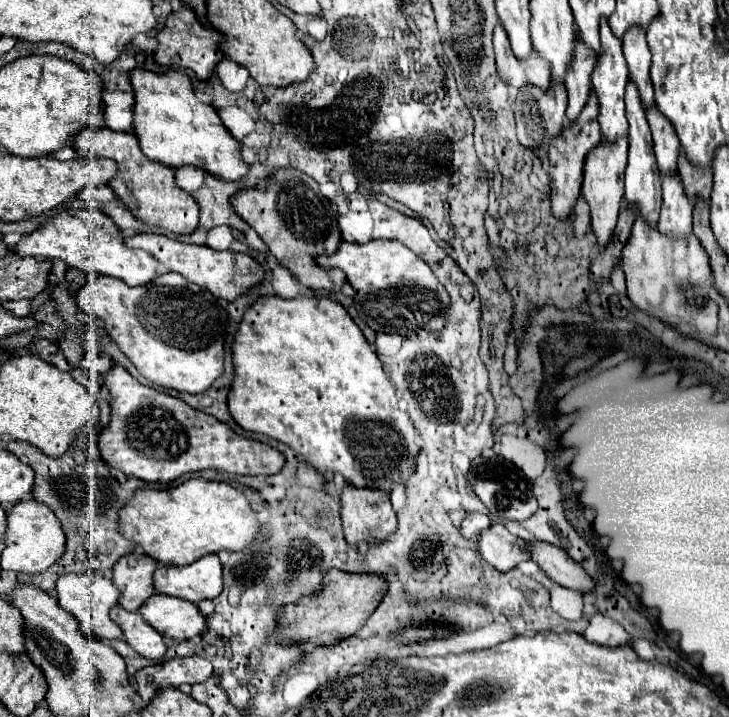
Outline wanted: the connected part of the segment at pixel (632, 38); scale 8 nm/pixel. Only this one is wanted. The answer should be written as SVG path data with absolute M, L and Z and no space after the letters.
M630 26L624 34L624 56L628 62L630 78L636 82L642 104L650 106L654 102L654 90L650 80L650 50L646 44L646 30L640 26Z

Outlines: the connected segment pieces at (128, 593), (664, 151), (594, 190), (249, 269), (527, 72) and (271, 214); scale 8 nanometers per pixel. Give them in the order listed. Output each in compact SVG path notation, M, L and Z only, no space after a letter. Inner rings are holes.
M136 552L122 556L112 566L112 582L120 590L118 604L124 606L124 610L136 612L154 594L152 586L154 570L156 570L156 560Z
M656 104L646 110L646 120L648 120L650 130L652 130L654 154L656 154L660 172L664 176L676 172L676 160L678 160L678 152L680 152L680 140L676 138L676 130L674 130L672 122L668 122L668 118L658 110Z
M620 136L614 142L608 142L602 138L602 142L592 150L592 154L584 160L584 182L582 192L590 204L590 216L592 216L592 230L598 238L598 246L606 246L608 238L612 238L612 230L618 220L618 212L622 206L624 196L624 168L626 168L626 156L628 156L628 138Z
M134 234L134 236L126 238L126 246L148 252L158 262L162 262L170 272L182 274L188 282L196 282L198 286L204 286L206 290L210 290L216 298L224 298L228 302L232 302L234 298L244 294L250 286L258 284L264 278L264 270L254 258L250 258L246 254L234 254L232 250L218 252L208 246L184 244L184 242L172 240L162 234Z
M500 22L494 28L494 52L496 52L496 66L502 82L514 88L522 88L526 84L536 84L542 90L548 88L550 82L548 62L544 62L544 58L540 58L536 50L532 50L532 54L524 60L516 58L510 48L508 34L504 32Z
M284 166L278 168L270 178L266 178L266 190L246 188L232 196L234 210L246 220L258 236L268 246L270 254L310 290L338 292L346 282L346 276L338 268L322 268L316 264L314 256L332 254L340 244L340 228L330 204L320 198L318 184L304 172Z

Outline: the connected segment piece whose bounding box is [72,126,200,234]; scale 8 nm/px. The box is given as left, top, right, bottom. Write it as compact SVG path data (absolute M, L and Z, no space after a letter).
M90 126L82 128L72 138L72 148L82 158L110 158L118 164L118 172L108 182L108 186L114 190L118 200L132 212L134 218L176 234L190 234L198 226L200 210L196 210L196 202L192 202L192 196L176 186L172 168L144 158L134 134Z

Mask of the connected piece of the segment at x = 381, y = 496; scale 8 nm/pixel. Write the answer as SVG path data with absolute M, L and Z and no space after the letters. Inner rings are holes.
M346 484L340 494L340 516L344 524L344 536L350 542L350 546L358 546L358 542L368 542L370 538L386 540L388 534L396 530L396 512L390 504L390 496L380 490L368 490L368 488L354 488L352 484Z

